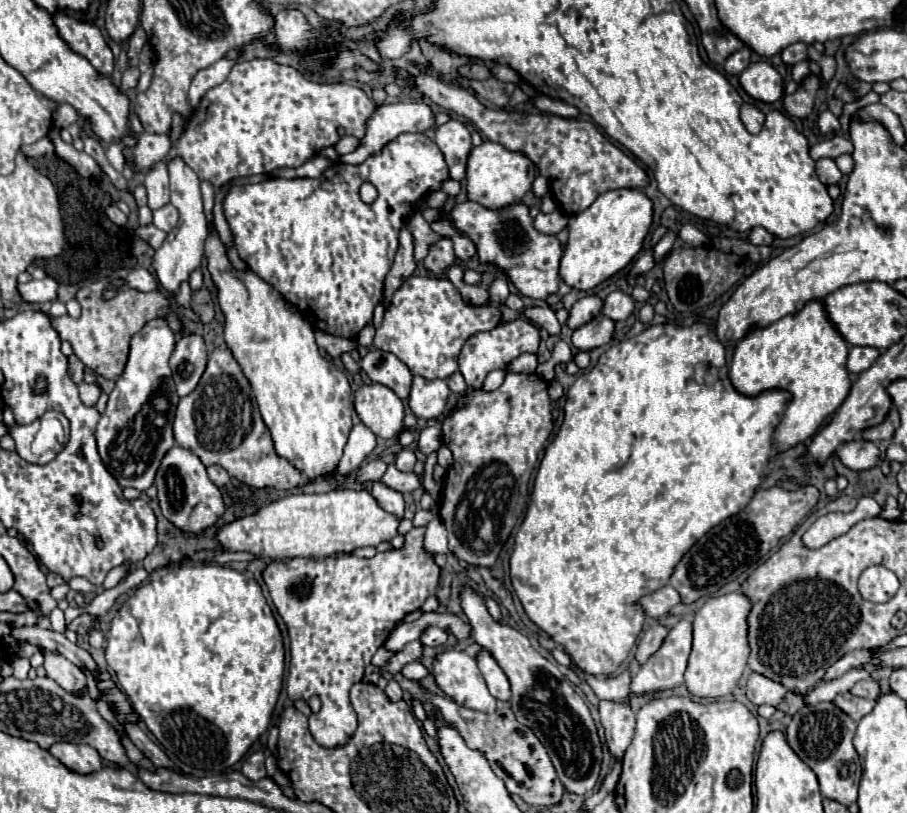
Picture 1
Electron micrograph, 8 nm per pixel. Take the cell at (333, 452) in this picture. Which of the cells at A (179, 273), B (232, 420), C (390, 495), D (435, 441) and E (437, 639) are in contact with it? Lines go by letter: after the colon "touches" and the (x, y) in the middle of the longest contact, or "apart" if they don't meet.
A: touches (205, 241)
B: touches (261, 415)
C: apart
D: apart
E: apart

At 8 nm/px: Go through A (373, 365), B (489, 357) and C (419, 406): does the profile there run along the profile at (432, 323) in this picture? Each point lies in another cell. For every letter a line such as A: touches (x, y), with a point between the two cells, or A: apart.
A: touches (397, 358)
B: touches (472, 336)
C: touches (429, 378)

